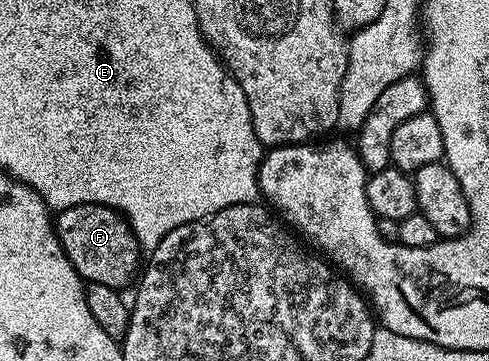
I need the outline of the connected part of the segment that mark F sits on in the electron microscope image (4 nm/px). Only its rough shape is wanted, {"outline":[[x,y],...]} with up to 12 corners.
{"outline":[[106,205],[67,207],[55,224],[82,281],[121,291],[143,250]]}

